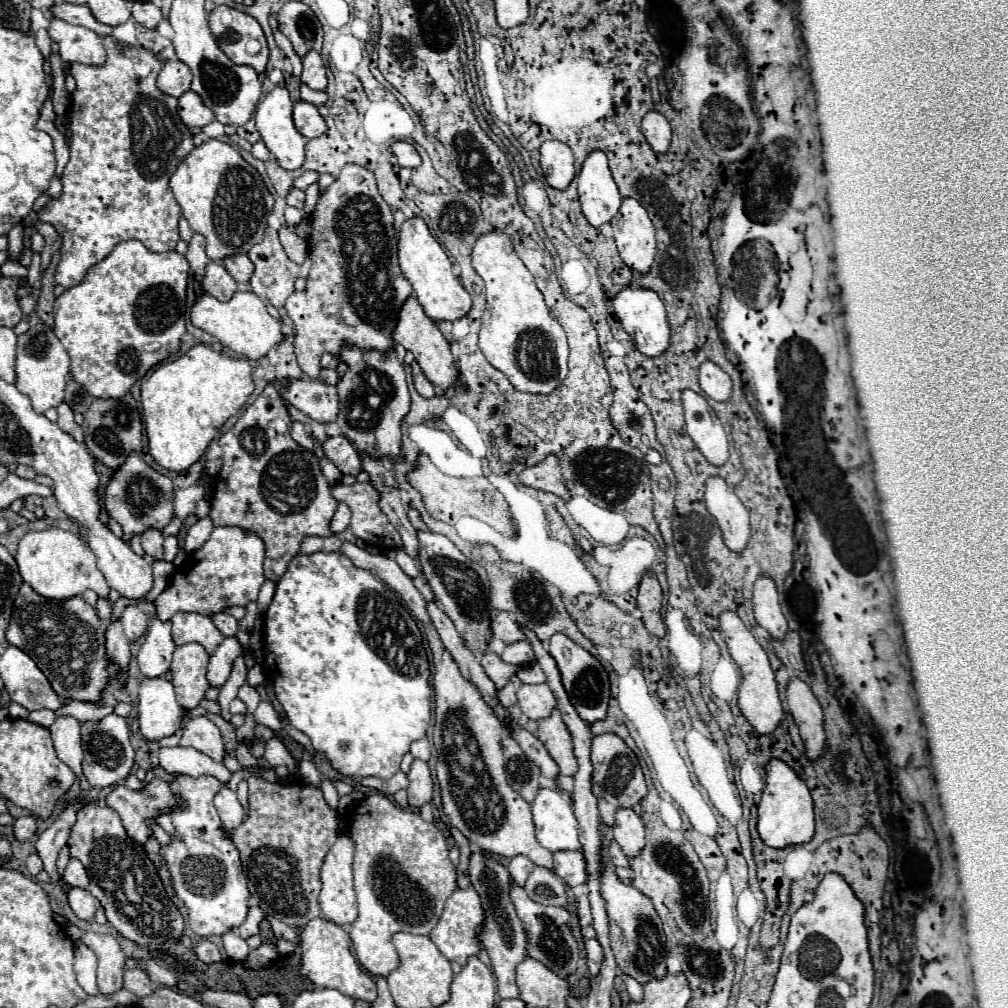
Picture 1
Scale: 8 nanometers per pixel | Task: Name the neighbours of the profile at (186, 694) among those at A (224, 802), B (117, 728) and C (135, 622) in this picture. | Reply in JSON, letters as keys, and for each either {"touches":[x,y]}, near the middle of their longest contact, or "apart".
{"A":"apart","B":"apart","C":"apart"}

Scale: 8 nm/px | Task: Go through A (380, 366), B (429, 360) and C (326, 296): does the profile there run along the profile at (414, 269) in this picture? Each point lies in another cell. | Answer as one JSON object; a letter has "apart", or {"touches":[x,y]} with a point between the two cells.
{"A":"apart","B":{"touches":[422,307]},"C":{"touches":[399,265]}}

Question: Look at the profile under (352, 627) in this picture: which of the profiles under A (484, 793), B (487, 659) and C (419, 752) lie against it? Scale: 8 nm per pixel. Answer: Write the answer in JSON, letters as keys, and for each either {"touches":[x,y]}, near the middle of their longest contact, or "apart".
{"A":{"touches":[393,590]},"B":"apart","C":{"touches":[416,740]}}

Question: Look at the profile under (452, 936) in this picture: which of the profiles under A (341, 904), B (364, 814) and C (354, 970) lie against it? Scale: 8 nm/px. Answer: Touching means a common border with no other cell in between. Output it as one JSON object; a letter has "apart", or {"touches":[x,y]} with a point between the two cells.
{"A":"apart","B":{"touches":[441,911]},"C":"apart"}

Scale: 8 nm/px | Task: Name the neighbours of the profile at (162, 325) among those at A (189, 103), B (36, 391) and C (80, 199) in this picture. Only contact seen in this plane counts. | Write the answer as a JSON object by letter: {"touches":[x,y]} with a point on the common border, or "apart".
{"A":"apart","B":{"touches":[63,348]},"C":{"touches":[111,251]}}

